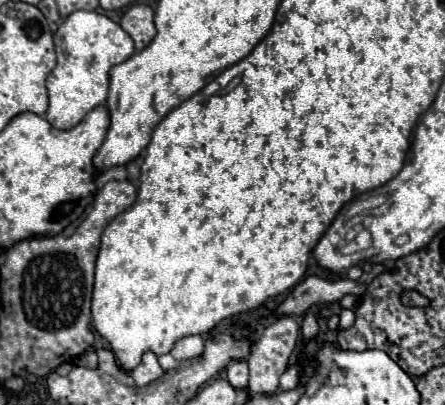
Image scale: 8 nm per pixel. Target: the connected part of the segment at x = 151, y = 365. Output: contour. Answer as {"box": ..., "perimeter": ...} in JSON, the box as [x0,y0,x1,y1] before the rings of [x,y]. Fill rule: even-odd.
{"box":[131,352,163,386],"perimeter":[[[145,352],[141,364],[131,372],[131,376],[133,376],[137,386],[145,386],[145,384],[161,378],[163,376],[163,368],[159,366],[157,356],[153,352]]]}

